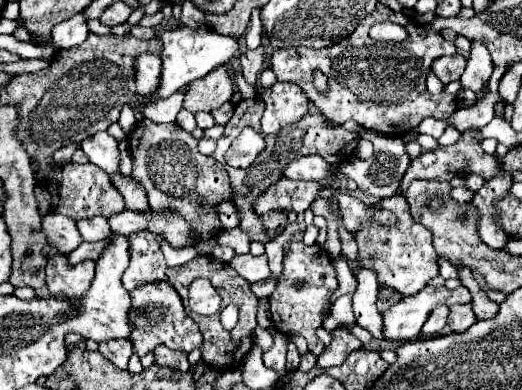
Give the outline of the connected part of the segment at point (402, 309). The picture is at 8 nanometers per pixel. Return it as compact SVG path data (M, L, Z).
M427 286L413 297L405 297L383 313L387 341L413 341L419 337L423 323L437 305L468 304L472 297L469 289Z

